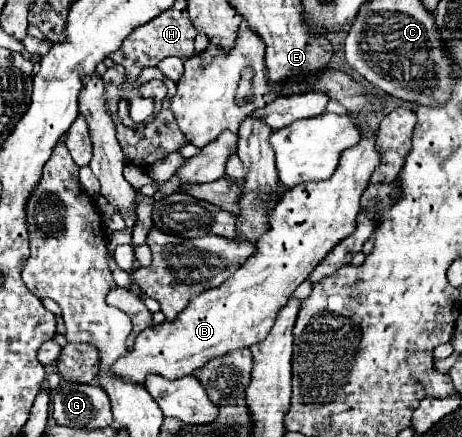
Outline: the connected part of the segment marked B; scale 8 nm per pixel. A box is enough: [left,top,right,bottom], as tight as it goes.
[113,130,379,386]

